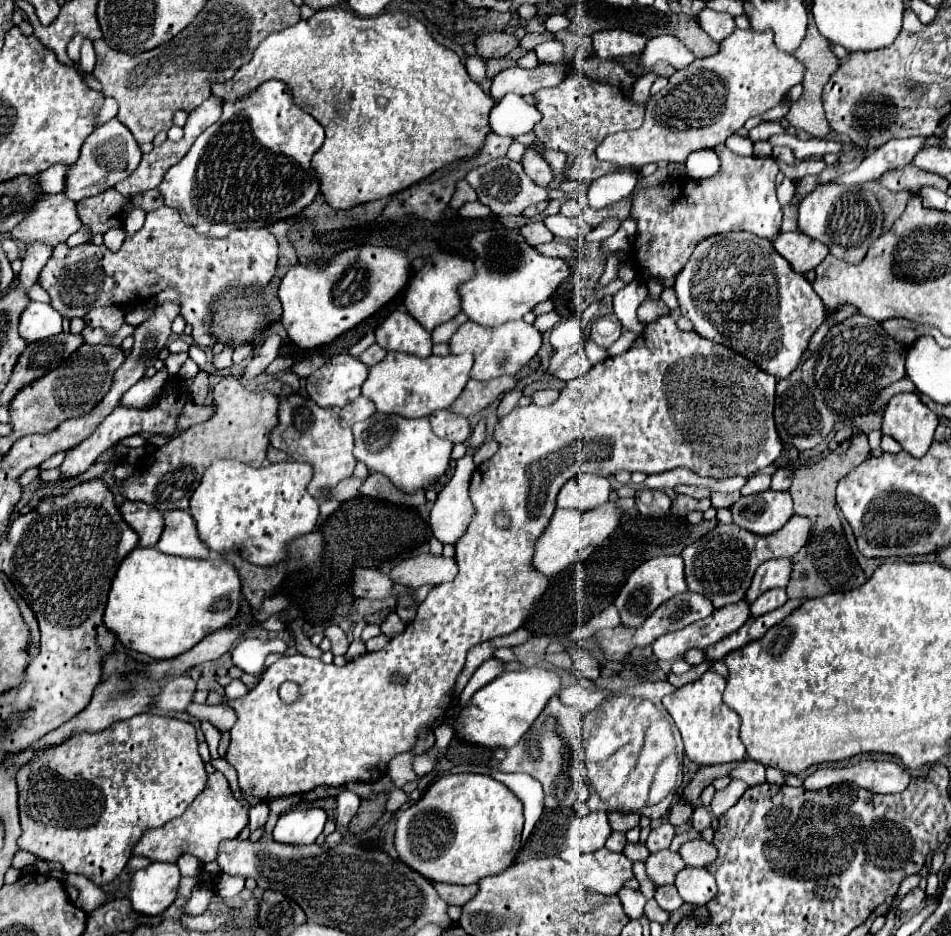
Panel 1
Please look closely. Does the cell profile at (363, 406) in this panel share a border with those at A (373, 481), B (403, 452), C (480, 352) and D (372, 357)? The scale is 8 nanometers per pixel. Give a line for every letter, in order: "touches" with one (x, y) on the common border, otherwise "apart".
A: apart
B: touches (363, 420)
C: apart
D: apart

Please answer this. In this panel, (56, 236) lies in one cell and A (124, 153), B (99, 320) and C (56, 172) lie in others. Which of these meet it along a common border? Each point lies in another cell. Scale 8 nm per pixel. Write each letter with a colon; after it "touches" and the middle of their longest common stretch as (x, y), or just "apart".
A: touches (69, 197)
B: apart
C: touches (54, 193)

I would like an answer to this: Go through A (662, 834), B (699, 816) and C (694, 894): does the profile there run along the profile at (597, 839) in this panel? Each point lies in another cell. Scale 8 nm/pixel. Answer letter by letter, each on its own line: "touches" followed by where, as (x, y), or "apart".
A: apart
B: apart
C: apart

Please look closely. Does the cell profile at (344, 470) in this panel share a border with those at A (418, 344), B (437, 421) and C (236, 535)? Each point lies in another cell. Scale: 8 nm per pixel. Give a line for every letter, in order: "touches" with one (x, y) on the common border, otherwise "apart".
A: apart
B: apart
C: touches (311, 477)

